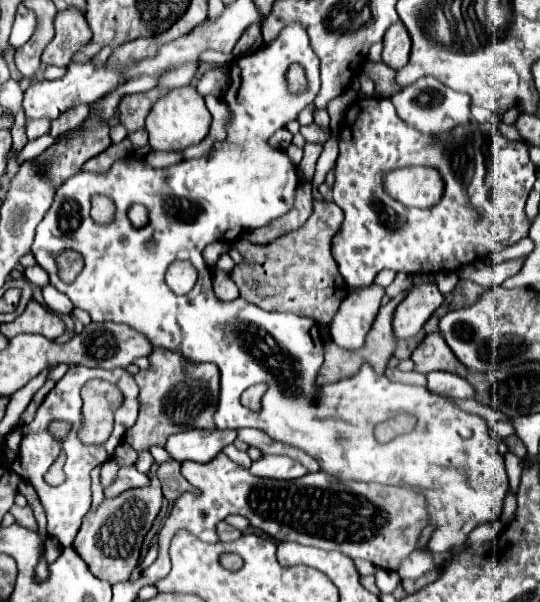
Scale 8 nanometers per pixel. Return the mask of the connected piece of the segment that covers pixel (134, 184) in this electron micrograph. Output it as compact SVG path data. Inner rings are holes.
M288 23L272 43L260 47L258 51L254 51L254 53L250 53L250 55L236 57L236 61L232 63L232 67L230 67L230 87L228 87L228 91L224 93L224 103L228 105L228 111L230 111L230 119L228 119L228 123L226 123L228 139L226 139L224 143L220 143L220 147L218 147L218 141L216 141L206 157L180 161L180 163L170 165L170 167L164 167L164 169L150 169L150 167L144 165L144 161L138 159L138 157L124 157L124 159L116 161L114 167L112 167L108 173L104 173L104 175L96 175L96 173L88 173L88 171L80 171L80 173L72 175L72 179L66 179L66 181L58 187L58 195L56 195L56 199L54 199L54 205L52 205L50 211L46 213L44 221L38 225L36 239L34 239L34 243L32 243L32 253L34 253L36 261L38 261L38 265L44 267L44 269L50 273L50 283L52 283L60 293L68 295L70 301L74 303L74 307L88 311L90 317L92 317L92 321L126 323L126 325L134 327L136 331L144 333L156 347L164 347L164 349L182 353L184 357L188 357L188 359L194 361L194 363L202 363L202 361L216 363L218 369L220 369L220 399L218 399L218 407L216 407L216 413L214 413L214 423L216 423L218 429L240 429L240 427L256 427L256 429L262 429L264 433L268 433L268 435L270 435L272 439L276 439L276 441L290 443L290 445L294 445L294 447L304 449L310 457L318 459L318 463L320 463L320 467L322 467L324 473L330 473L330 475L334 475L334 477L340 479L340 481L350 481L350 479L354 479L354 481L374 481L374 483L398 485L398 487L410 485L410 487L420 487L420 489L436 489L436 491L424 491L424 495L430 499L430 505L432 505L432 507L430 507L432 525L436 525L436 531L432 533L432 537L430 537L430 541L428 541L428 549L430 549L432 553L444 553L444 551L450 551L454 545L464 543L466 537L468 537L468 533L470 533L474 527L478 527L480 523L484 523L484 521L492 521L492 519L498 519L498 517L500 517L502 501L504 501L504 495L506 495L506 491L508 491L508 477L506 477L506 469L504 469L504 457L496 451L496 443L494 443L494 439L490 437L490 425L488 425L488 421L482 419L482 417L478 417L478 415L474 415L474 413L468 413L468 411L460 409L458 405L454 405L452 401L448 401L448 399L444 399L444 397L438 397L438 395L430 393L426 387L406 385L406 383L394 383L394 381L390 381L386 375L378 375L370 363L364 363L364 365L360 367L360 371L358 371L354 377L346 379L346 381L338 381L338 383L332 383L332 385L322 385L322 387L318 387L318 385L316 385L316 377L318 377L318 371L320 371L320 367L322 367L322 341L318 341L318 337L316 337L316 323L314 323L312 319L308 319L308 317L300 317L300 315L292 315L292 313L268 313L268 311L262 311L260 307L256 307L256 305L252 305L252 303L248 303L248 301L244 301L244 299L240 299L240 297L234 299L234 301L230 301L230 303L220 303L220 301L216 301L212 286L212 274L210 270L208 270L208 265L206 265L204 259L202 259L202 249L204 249L208 243L212 243L212 241L234 241L238 235L242 235L242 233L246 233L246 231L250 231L250 229L256 229L256 227L264 227L264 225L268 225L272 219L276 219L276 217L280 217L280 215L284 215L284 213L290 211L292 201L294 201L294 191L296 191L296 187L298 187L298 171L296 171L296 165L288 159L288 155L286 155L284 151L278 151L278 149L274 149L274 147L268 145L268 137L274 135L278 129L282 129L288 121L294 121L294 119L298 117L298 113L314 101L314 97L318 95L318 91L320 91L320 61L316 59L316 53L314 53L312 47L310 47L310 39L308 39L304 27L302 27L300 23ZM292 63L300 63L300 65L304 65L304 69L306 69L306 77L308 77L308 81L310 81L308 91L306 91L304 95L296 95L296 97L288 93L286 79L284 79L284 73L286 73L286 69L288 69ZM98 193L110 197L110 199L116 203L116 219L114 219L112 225L96 225L96 223L90 219L90 197L92 197L92 195L98 195ZM132 203L142 203L142 205L146 205L148 211L150 211L150 223L148 223L146 227L142 227L142 229L134 229L132 223L130 223L128 217L126 217L126 211L128 211L128 207L130 207ZM66 249L72 249L72 251L76 251L76 253L80 253L80 255L84 257L84 269L80 271L80 275L78 275L72 283L64 283L64 281L60 281L60 277L58 277L58 263L56 263L56 257L58 257L60 253L64 253ZM176 259L178 259L178 261L190 261L190 263L198 269L198 281L196 281L194 289L188 291L186 295L176 295L176 293L166 285L166 281L164 281L168 263L172 263L172 261L176 261ZM256 383L266 383L266 385L268 385L268 391L266 391L266 395L262 397L262 407L260 407L260 411L252 411L252 409L246 409L246 407L240 405L240 393L246 391L248 387L256 385ZM286 385L296 387L296 393L292 393L292 395L288 397L288 395L284 393L284 387L286 387ZM398 413L408 413L408 415L414 415L414 417L418 419L414 431L410 431L410 433L406 433L406 435L402 435L402 437L396 437L396 439L392 439L392 441L388 441L388 443L378 443L376 437L374 437L374 427L376 427L378 423L382 423L382 421L386 421L386 419L398 415Z

